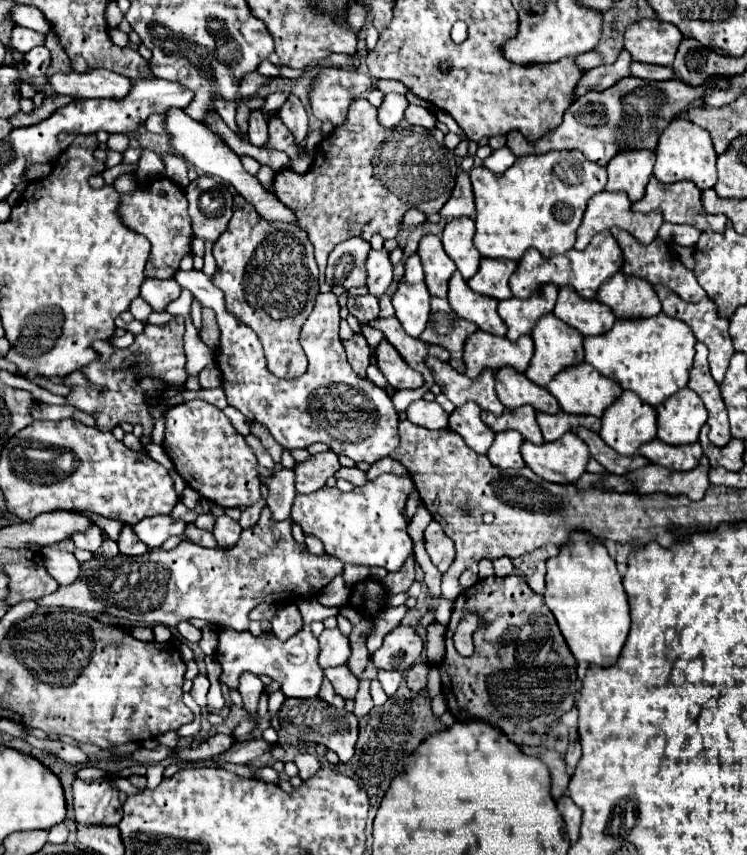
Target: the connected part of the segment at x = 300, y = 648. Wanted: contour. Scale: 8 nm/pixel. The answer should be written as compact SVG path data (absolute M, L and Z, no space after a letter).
M304 595L298 599L298 609L302 615L303 627L292 635L288 641L278 641L272 633L266 637L264 633L260 637L250 635L250 631L232 631L232 629L220 629L220 643L216 649L216 659L222 665L222 675L220 681L226 683L230 689L238 689L238 679L244 671L254 673L254 675L268 675L274 681L280 683L282 693L286 697L316 697L322 685L322 669L316 663L318 655L318 639L312 635L310 625L317 620L325 620L331 616L337 616L339 607L324 607L318 603L316 595Z

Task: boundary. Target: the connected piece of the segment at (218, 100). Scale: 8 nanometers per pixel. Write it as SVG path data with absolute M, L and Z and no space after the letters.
M217 95L212 97L212 101L216 112L221 116L227 126L234 131L240 139L246 139L246 137L244 137L244 133L240 131L240 127L238 127L238 123L236 123L235 120L237 104L230 101L224 101L222 97L218 97Z

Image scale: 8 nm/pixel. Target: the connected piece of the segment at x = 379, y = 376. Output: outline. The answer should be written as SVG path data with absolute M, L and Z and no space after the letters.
M370 364L366 369L367 378L369 378L375 385L385 389L388 385L387 380L385 379L382 372L374 364Z

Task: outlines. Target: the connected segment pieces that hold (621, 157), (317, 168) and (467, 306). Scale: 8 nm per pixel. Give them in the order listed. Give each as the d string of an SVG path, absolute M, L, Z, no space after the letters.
M624 151L606 165L608 191L624 191L632 203L644 197L644 189L652 175L654 151Z
M356 99L348 111L346 123L336 127L318 143L314 163L304 175L298 175L290 169L274 175L274 193L282 203L286 203L288 209L296 213L300 227L308 231L308 239L314 245L314 257L320 269L320 291L330 291L332 287L324 281L324 267L328 253L338 243L350 237L362 237L364 241L370 241L374 233L382 235L384 239L396 237L402 215L412 207L418 207L426 215L438 213L452 195L456 175L458 167L454 153L446 149L444 133L440 129L422 129L412 125L398 125L392 129L380 127L380 121L376 119L376 107L366 99Z
M456 271L450 279L450 289L448 289L448 301L450 307L466 321L472 321L478 325L480 331L500 335L504 337L508 327L500 319L496 305L496 299L488 299L484 295L476 295L464 281L464 277Z

